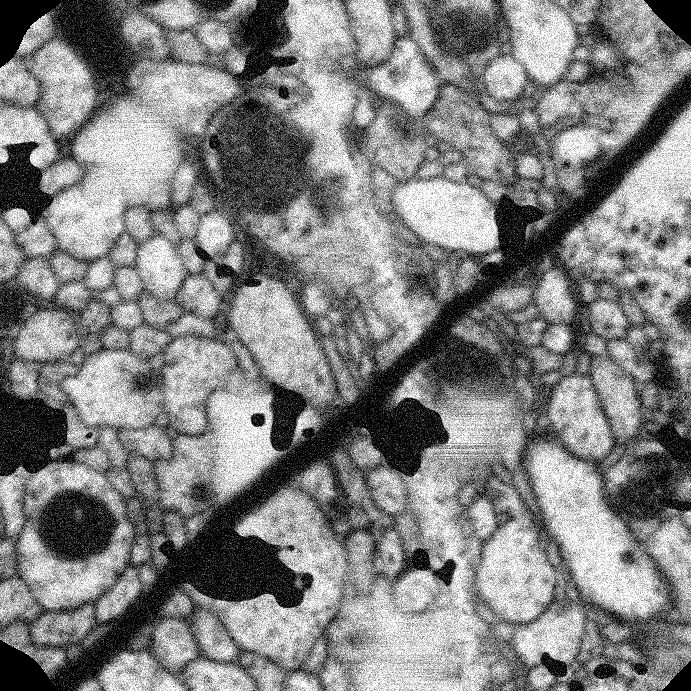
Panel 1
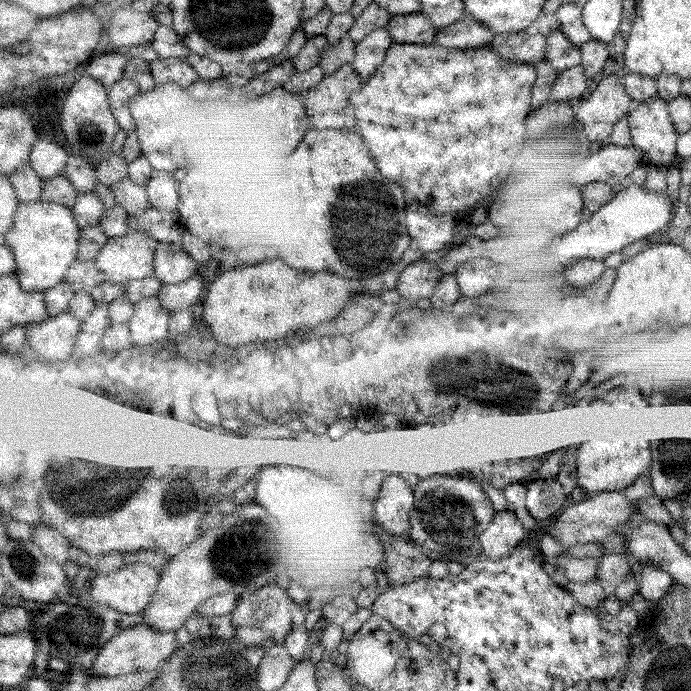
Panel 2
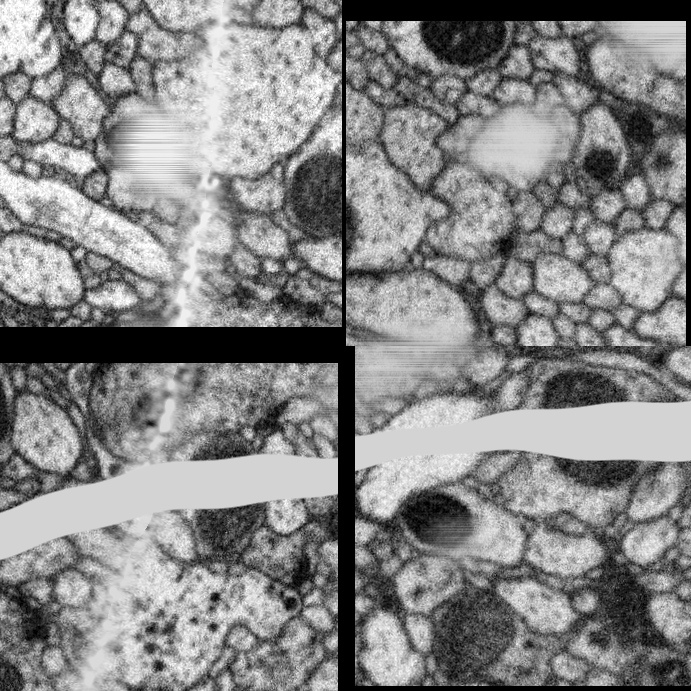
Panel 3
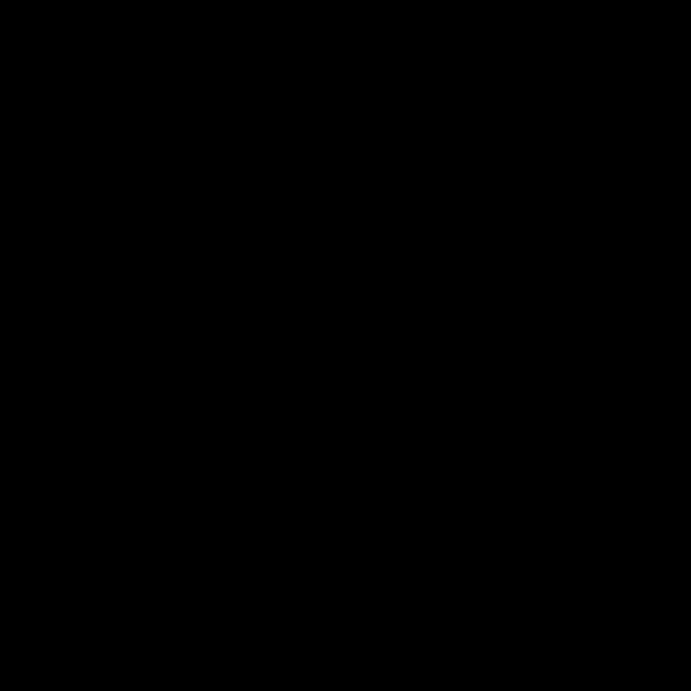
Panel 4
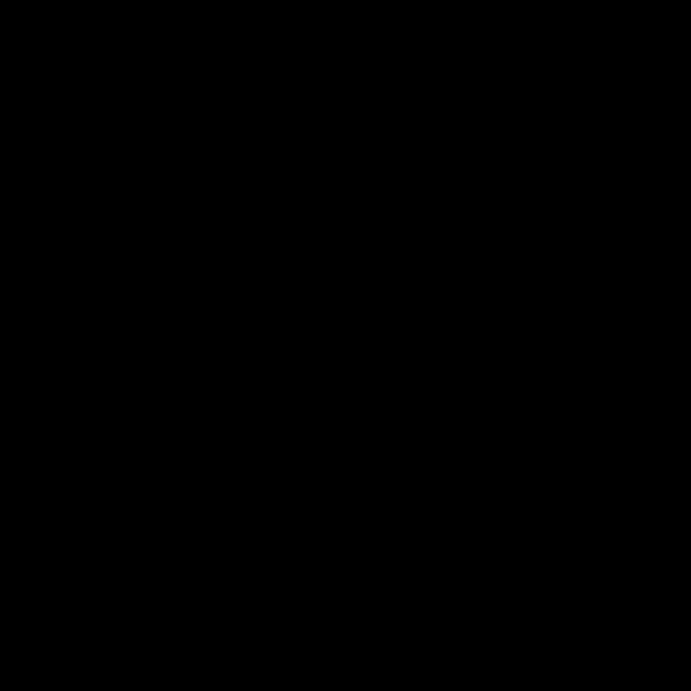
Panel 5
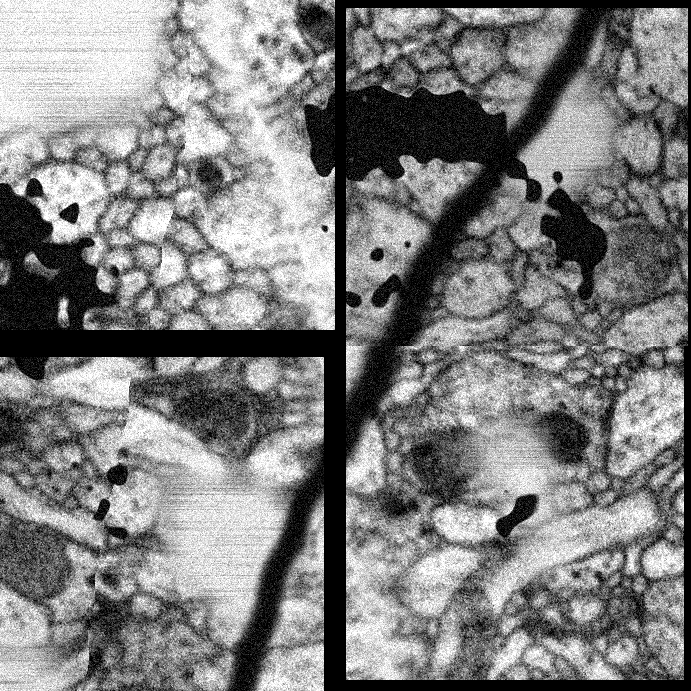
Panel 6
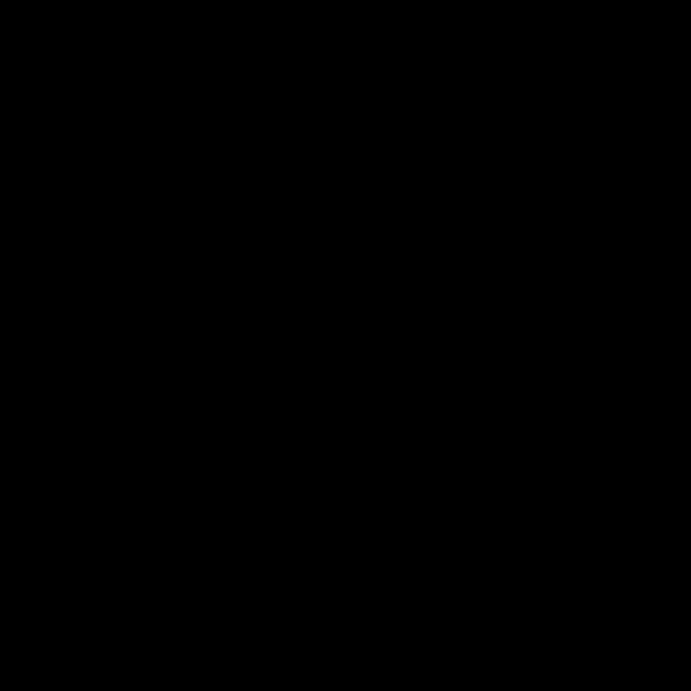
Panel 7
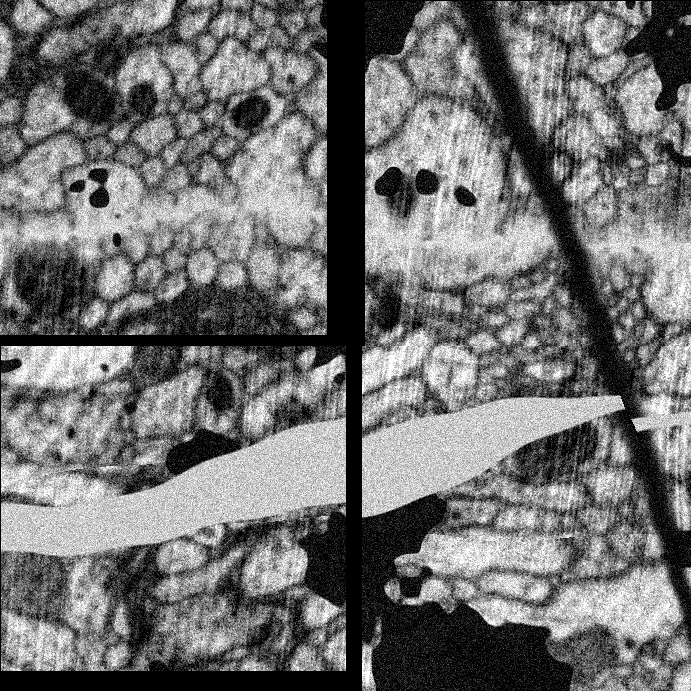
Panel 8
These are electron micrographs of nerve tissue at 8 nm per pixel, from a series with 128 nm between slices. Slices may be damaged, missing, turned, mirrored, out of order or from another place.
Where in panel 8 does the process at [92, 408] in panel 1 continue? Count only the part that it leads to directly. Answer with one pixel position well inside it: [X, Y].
[231, 71]

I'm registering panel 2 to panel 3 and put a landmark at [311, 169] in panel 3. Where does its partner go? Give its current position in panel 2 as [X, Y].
[384, 198]

